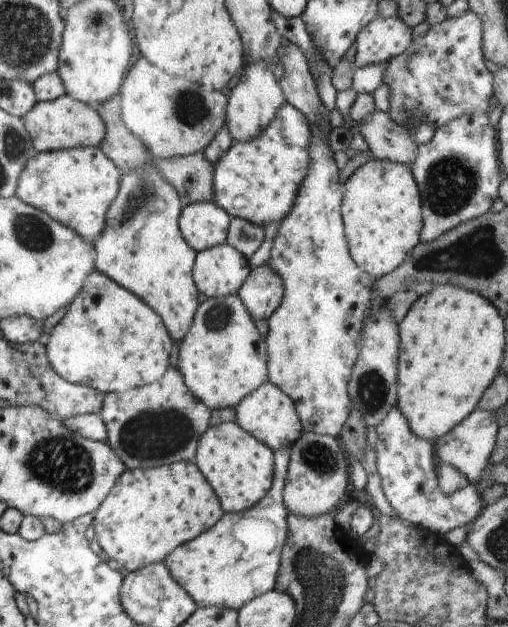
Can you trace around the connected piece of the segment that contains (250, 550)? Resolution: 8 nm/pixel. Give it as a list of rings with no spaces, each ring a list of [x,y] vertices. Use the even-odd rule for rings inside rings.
[[[290,448],[273,452],[274,478],[271,489],[260,502],[245,511],[224,512],[213,526],[168,553],[164,565],[172,579],[182,587],[197,607],[226,607],[240,610],[248,601],[274,590],[281,565],[281,552],[288,538],[288,509],[284,504],[284,487],[290,463]]]

